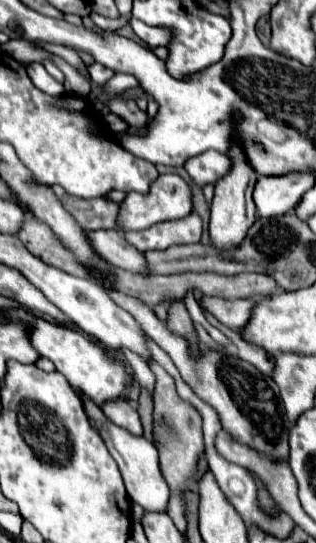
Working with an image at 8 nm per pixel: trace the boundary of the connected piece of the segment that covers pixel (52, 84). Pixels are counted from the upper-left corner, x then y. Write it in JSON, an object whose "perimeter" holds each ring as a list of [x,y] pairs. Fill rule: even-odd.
{"perimeter":[[[31,62],[31,64],[25,66],[25,70],[27,70],[31,82],[33,82],[39,90],[43,90],[45,94],[51,94],[51,96],[59,96],[59,94],[63,94],[63,84],[55,82],[55,80],[47,74],[47,70],[43,68],[43,64],[39,64],[39,62]]]}

